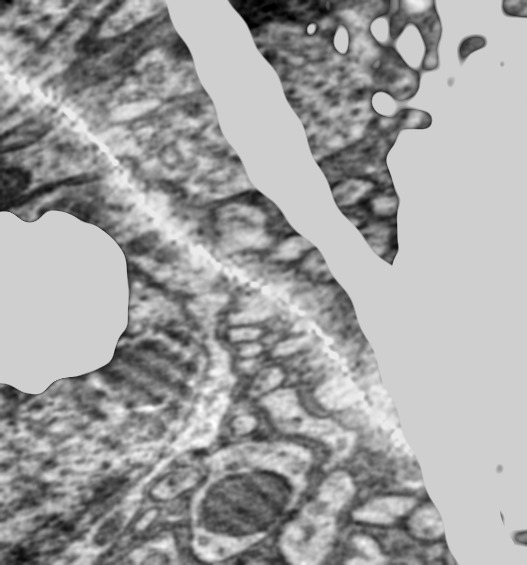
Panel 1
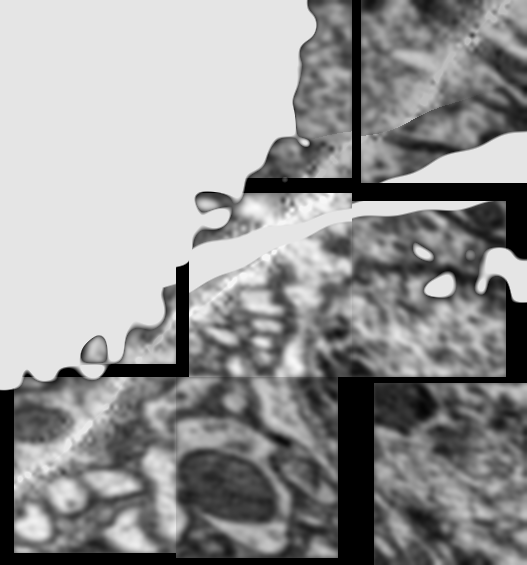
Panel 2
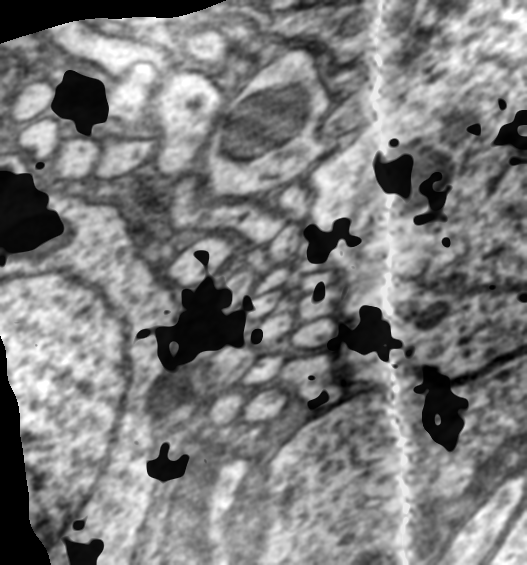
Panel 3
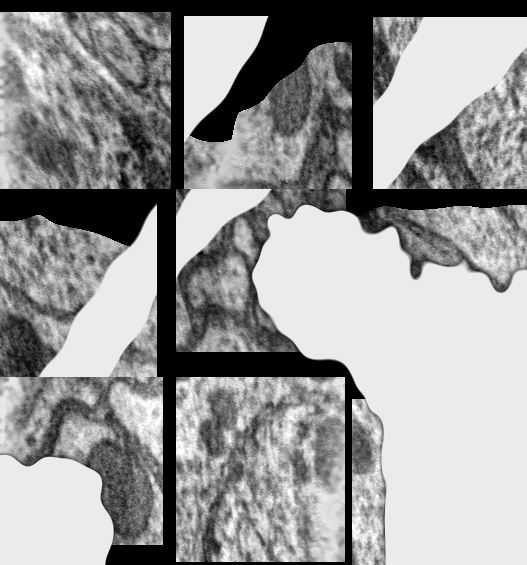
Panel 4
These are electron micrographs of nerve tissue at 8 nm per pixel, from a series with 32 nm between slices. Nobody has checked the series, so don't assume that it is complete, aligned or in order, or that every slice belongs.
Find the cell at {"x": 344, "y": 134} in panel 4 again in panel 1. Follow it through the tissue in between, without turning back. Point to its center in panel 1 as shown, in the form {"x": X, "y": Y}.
{"x": 432, "y": 522}

